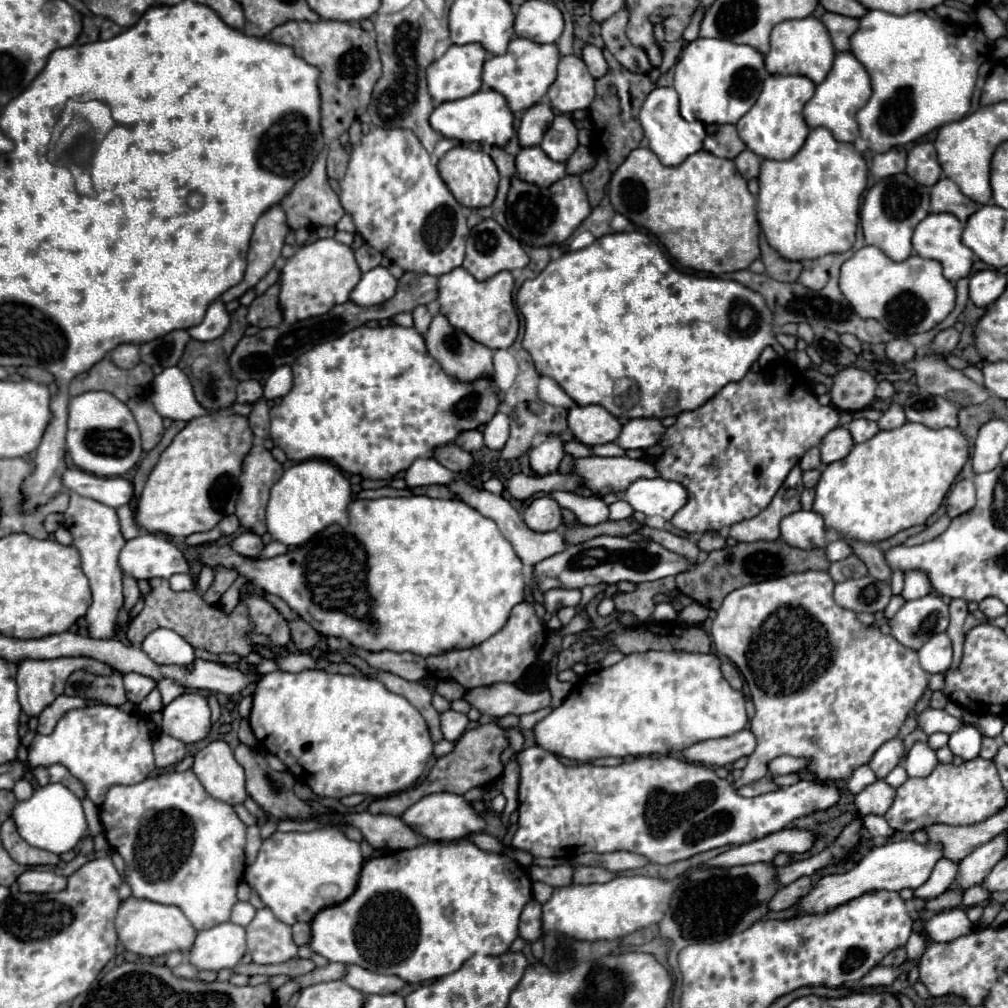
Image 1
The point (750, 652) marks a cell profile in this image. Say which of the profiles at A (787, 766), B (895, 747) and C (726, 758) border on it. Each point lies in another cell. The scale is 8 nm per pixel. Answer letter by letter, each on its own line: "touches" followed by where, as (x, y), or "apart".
A: touches (785, 755)
B: touches (879, 747)
C: touches (755, 740)

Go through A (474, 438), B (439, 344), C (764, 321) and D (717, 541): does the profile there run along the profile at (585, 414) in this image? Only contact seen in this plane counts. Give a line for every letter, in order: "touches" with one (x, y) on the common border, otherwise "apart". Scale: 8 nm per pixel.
A: apart
B: apart
C: touches (602, 407)
D: apart

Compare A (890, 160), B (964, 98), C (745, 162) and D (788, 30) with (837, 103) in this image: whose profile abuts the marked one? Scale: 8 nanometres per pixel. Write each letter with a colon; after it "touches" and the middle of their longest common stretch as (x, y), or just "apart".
A: apart
B: touches (871, 89)
C: apart
D: touches (829, 71)

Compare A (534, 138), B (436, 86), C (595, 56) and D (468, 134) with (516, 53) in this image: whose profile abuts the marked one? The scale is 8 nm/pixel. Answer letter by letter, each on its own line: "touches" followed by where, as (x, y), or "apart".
A: touches (530, 106)
B: touches (482, 70)
C: apart
D: touches (504, 97)

